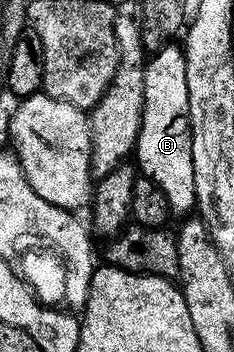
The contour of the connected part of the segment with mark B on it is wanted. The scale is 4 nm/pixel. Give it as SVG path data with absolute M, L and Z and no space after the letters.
M173 42L147 57L144 66L144 109L134 149L135 163L143 175L148 176L166 194L169 213L191 213L196 207L194 169L191 162L191 126L188 124L188 100L186 84L186 58L183 47Z

